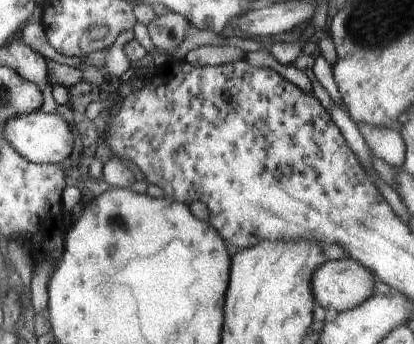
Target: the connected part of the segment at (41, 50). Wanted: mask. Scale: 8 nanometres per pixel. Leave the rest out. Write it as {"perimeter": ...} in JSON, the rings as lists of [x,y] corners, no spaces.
{"perimeter":[[[39,23],[26,24],[23,30],[23,42],[38,54],[41,54],[45,60],[52,60],[57,64],[71,66],[80,69],[80,64],[86,62],[88,55],[68,57],[57,53],[57,51],[49,44],[45,29]]]}

